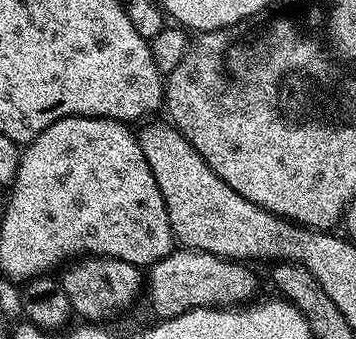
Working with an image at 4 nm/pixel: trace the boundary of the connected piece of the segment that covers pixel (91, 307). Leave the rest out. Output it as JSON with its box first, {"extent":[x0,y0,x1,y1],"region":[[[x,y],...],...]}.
{"extent":[59,256,143,322],"region":[[[109,256],[78,258],[60,273],[59,279],[74,313],[85,322],[108,321],[108,316],[131,307],[133,299],[143,292],[142,269],[131,262],[112,260]]]}

